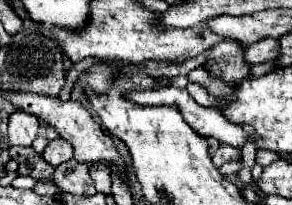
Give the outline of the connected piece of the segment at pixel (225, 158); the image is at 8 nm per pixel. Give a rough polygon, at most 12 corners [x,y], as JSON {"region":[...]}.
{"region":[[230,146],[218,150],[218,168],[224,162],[238,160],[240,150],[232,150]]}

